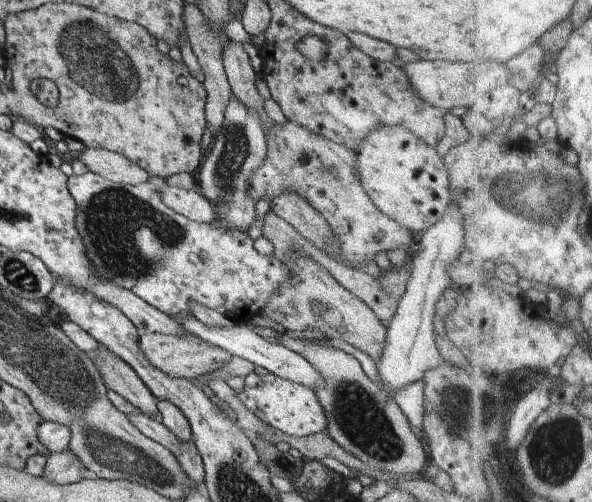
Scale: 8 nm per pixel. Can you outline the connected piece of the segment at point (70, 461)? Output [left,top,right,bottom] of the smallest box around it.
[41,449,87,485]

